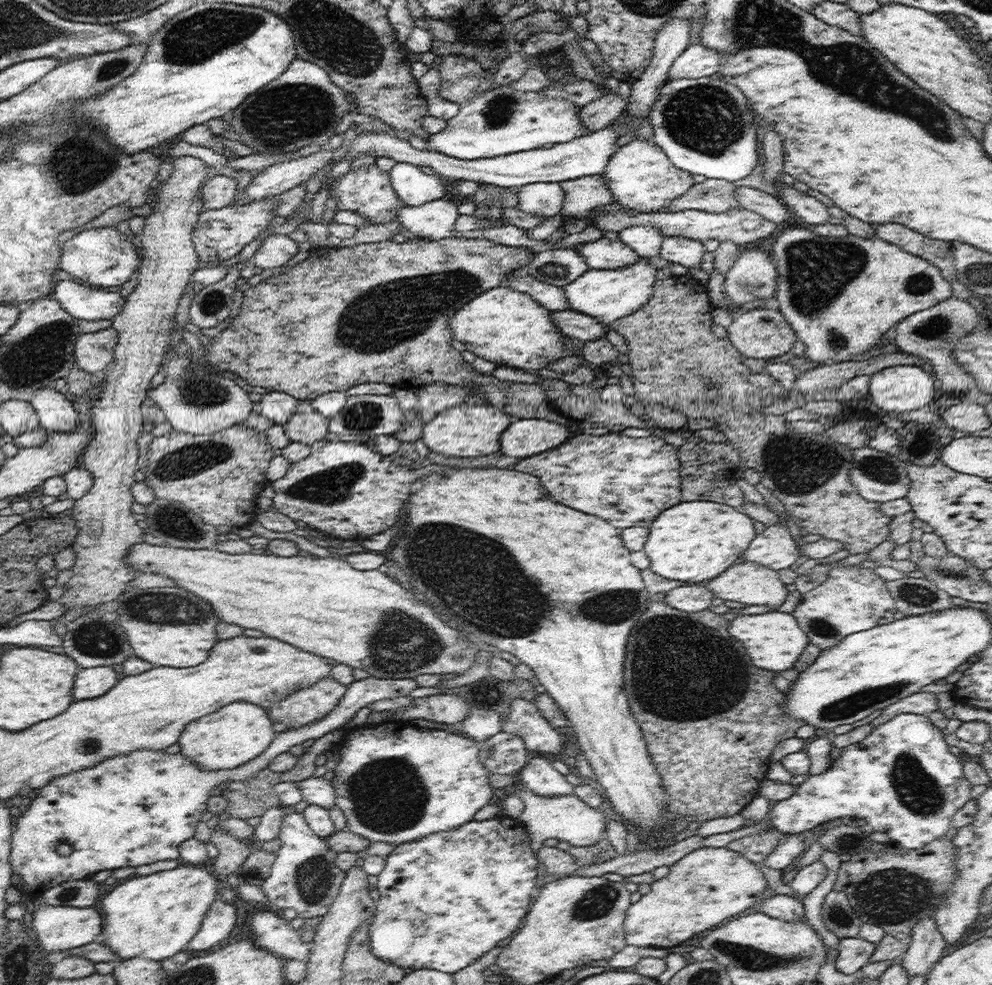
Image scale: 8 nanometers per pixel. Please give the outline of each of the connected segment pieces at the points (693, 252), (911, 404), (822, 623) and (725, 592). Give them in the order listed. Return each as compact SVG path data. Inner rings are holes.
M665 236L659 255L669 263L682 264L691 269L700 266L704 253L702 241L692 240L685 236Z
M918 364L884 368L871 376L866 403L890 414L918 410L935 403L936 389L934 389L934 385L934 376L924 371Z
M838 562L828 564L831 566L828 580L810 592L805 592L792 612L808 640L820 646L822 650L836 646L840 638L844 639L846 635L880 624L890 624L899 616L894 599L886 588L886 580L868 567L839 567Z
M751 560L736 562L729 566L726 572L710 579L706 585L715 598L722 598L725 601L734 600L747 605L760 604L760 606L769 606L774 611L784 604L784 600L789 593L785 584L781 581L778 571L756 564Z

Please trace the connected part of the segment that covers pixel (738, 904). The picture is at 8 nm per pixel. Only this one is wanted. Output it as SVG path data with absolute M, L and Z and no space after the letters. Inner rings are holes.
M726 847L700 848L669 866L670 873L628 908L624 922L626 945L669 949L703 930L751 911L768 889L757 863Z

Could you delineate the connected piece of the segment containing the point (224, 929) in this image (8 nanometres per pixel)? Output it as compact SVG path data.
M216 896L216 902L212 902L212 906L208 908L206 916L202 921L200 930L195 938L188 944L191 951L202 950L210 952L212 946L216 946L220 940L224 940L236 922L236 908L228 902L222 900L222 896Z

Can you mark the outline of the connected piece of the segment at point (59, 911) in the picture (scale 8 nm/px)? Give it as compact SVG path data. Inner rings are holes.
M40 904L32 913L31 927L36 933L36 940L44 953L67 952L94 941L103 932L102 915L96 908L76 908L76 906L50 906Z

